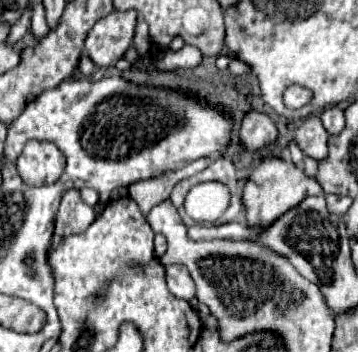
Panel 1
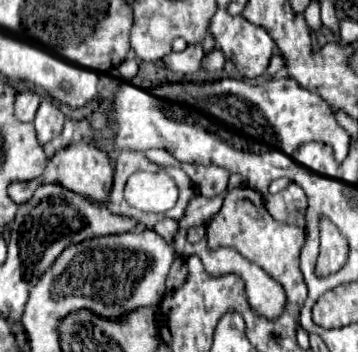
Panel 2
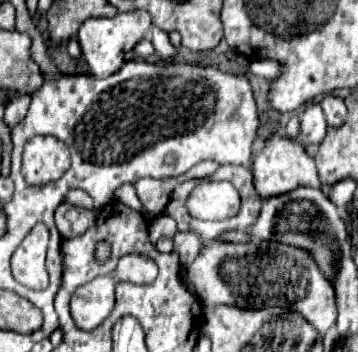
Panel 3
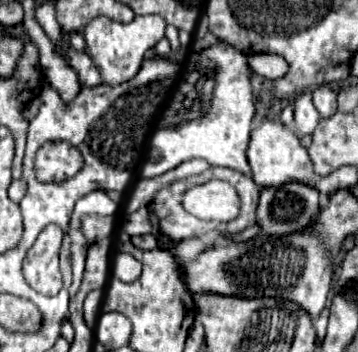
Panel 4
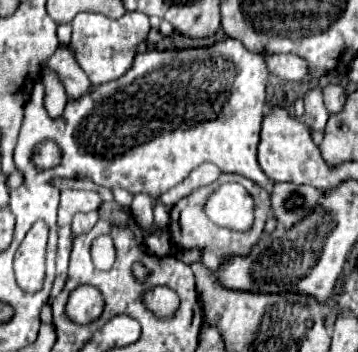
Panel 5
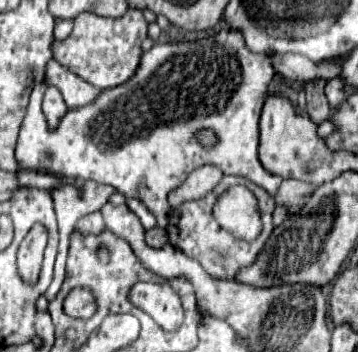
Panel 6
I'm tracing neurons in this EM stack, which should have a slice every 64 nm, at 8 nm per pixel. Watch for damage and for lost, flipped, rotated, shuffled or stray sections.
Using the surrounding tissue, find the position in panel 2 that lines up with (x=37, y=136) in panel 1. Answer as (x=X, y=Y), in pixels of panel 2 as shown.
(x=318, y=141)

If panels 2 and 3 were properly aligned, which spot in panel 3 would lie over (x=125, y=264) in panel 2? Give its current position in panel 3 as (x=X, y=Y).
(x=234, y=270)

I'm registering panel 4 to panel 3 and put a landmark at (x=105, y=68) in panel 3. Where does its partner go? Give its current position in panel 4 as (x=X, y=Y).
(x=118, y=72)

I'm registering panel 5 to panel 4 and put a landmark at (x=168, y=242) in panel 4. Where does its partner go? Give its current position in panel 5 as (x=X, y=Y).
(x=182, y=246)

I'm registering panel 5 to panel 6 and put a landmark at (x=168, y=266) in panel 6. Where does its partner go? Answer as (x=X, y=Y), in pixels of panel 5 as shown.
(x=168, y=266)

